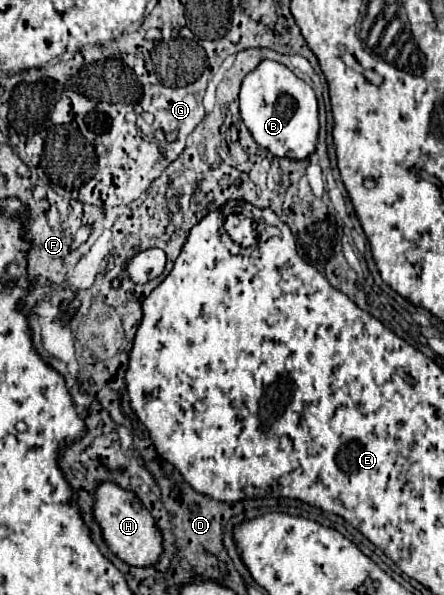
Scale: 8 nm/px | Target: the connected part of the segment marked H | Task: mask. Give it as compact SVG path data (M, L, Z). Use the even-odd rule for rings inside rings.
M102 481L96 487L96 501L94 501L94 519L98 521L102 529L102 537L108 545L108 549L134 567L148 567L158 561L158 555L162 553L162 535L148 513L148 509L140 503L140 499L126 491L112 481Z

